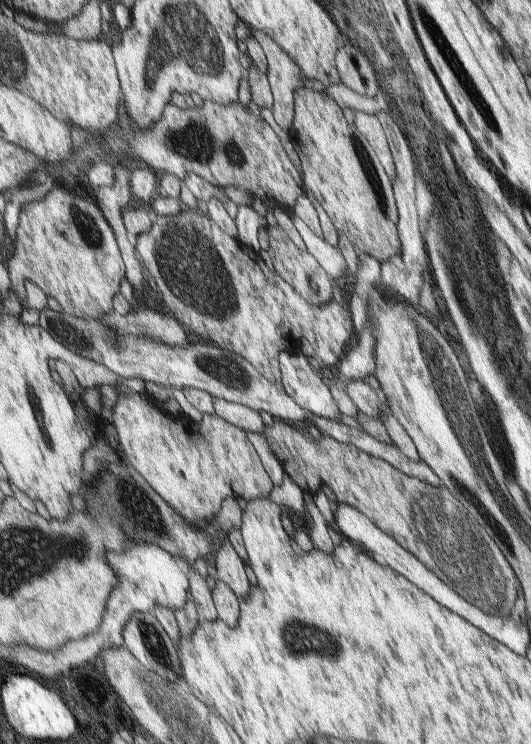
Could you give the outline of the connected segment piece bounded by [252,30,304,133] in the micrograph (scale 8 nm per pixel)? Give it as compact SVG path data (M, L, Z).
M258 30L252 35L262 46L268 62L266 73L273 94L271 110L274 119L284 132L289 133L294 122L294 92L304 86L302 70L267 34Z

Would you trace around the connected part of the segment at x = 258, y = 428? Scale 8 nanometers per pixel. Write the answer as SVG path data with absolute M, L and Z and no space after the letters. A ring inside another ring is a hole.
M215 397L214 402L216 403L217 414L228 422L232 422L232 424L248 432L260 434L264 432L264 422L259 412L254 412L247 406L242 406L242 403L230 402L220 397Z

